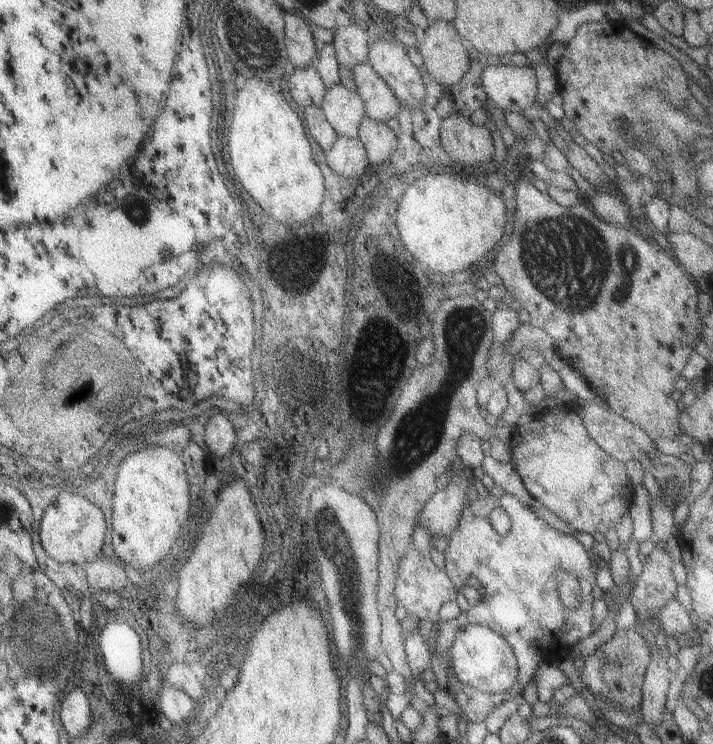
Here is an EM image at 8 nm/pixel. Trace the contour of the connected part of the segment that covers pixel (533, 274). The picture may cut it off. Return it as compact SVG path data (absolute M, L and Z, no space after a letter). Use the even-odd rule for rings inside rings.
M521 165L512 172L513 195L515 199L513 225L511 234L507 238L505 244L499 246L495 258L492 260L491 266L494 272L501 278L501 288L505 288L506 294L511 295L514 300L520 304L520 308L529 314L528 323L531 326L541 328L547 336L554 342L553 349L556 354L570 368L579 370L585 377L588 386L596 393L596 396L608 405L616 415L622 416L631 424L636 424L651 440L656 438L674 439L679 432L679 424L677 424L677 416L679 411L675 405L675 401L671 398L675 381L679 378L683 366L694 348L695 340L697 340L697 286L695 282L688 276L686 271L676 262L669 251L657 248L655 240L649 242L641 236L633 233L630 228L618 224L605 222L589 209L586 203L580 198L577 204L565 207L557 204L547 193L537 191L531 183L530 176L523 172Z

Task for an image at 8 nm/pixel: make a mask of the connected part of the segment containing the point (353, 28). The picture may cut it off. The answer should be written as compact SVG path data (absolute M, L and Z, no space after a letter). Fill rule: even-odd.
M352 21L347 26L335 27L333 31L331 46L339 67L352 69L356 64L366 61L369 42L363 26Z

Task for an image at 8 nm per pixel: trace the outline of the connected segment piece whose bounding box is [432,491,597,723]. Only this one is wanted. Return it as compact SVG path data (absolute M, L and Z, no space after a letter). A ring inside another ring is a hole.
M487 491L469 502L465 512L459 516L455 530L448 536L443 568L447 576L457 583L462 583L467 576L477 578L484 588L484 594L477 604L461 611L459 616L438 622L432 653L445 655L450 662L449 647L455 632L465 624L477 624L486 626L491 632L501 636L509 644L518 664L515 684L502 693L481 694L480 691L461 686L459 680L455 681L452 699L459 708L456 714L466 723L484 721L487 714L503 700L519 700L525 684L533 680L535 666L540 660L549 660L547 655L552 647L568 649L582 638L591 636L593 632L591 602L595 597L591 595L591 590L595 586L597 568L575 538L550 527L532 508L521 504L512 494L504 493L496 499ZM496 506L506 512L511 522L509 531L503 536L495 532L489 524L489 513ZM557 568L571 572L579 584L581 602L575 608L561 604L557 596L553 576Z

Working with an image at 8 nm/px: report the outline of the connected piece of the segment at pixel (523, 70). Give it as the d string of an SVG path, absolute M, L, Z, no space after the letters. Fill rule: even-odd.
M498 63L487 65L480 74L479 82L487 101L503 111L521 112L534 104L536 95L533 66L505 66Z

